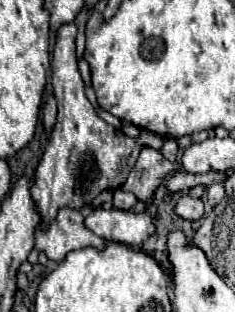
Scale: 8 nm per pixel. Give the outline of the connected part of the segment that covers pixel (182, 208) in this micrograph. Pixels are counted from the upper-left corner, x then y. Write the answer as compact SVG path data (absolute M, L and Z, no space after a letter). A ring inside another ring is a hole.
M183 194L175 204L175 212L185 220L201 220L205 210L203 210L203 202L199 198L191 198L191 196Z

